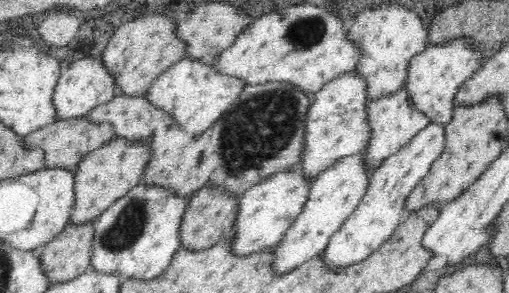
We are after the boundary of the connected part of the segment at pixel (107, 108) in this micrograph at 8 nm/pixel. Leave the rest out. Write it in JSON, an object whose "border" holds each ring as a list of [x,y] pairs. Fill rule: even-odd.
{"border":[[[118,93],[108,102],[95,106],[89,113],[89,116],[94,121],[110,121],[115,126],[116,136],[129,139],[152,137],[156,130],[164,128],[175,121],[172,114],[152,103],[146,94],[127,95],[126,93]]]}

